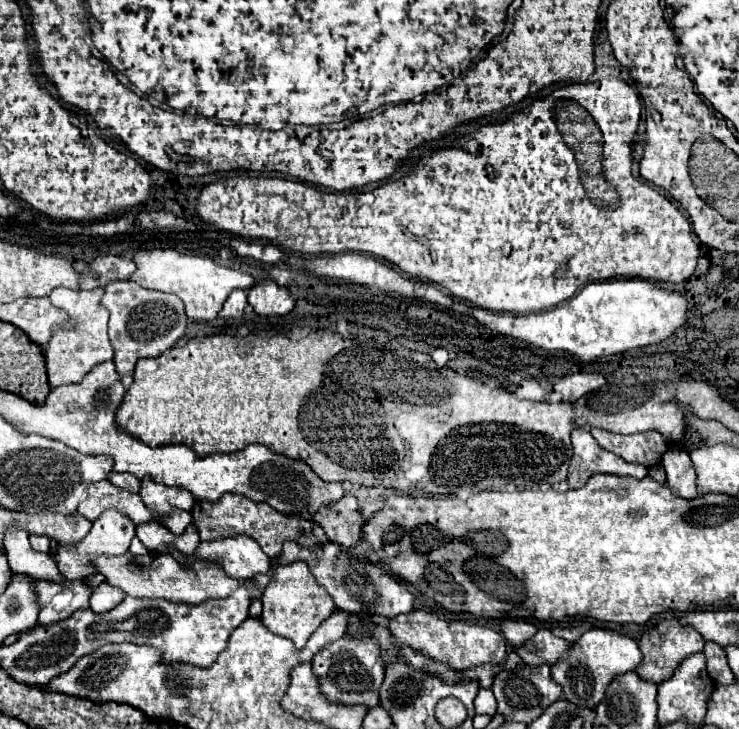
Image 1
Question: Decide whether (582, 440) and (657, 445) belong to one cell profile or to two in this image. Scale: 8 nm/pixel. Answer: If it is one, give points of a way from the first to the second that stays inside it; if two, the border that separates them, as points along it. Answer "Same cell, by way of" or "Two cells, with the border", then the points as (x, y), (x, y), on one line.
Two cells, with the border (589, 427), (593, 438), (599, 443), (601, 448), (610, 450), (613, 454), (618, 454), (627, 462), (638, 465), (642, 464), (648, 469)

